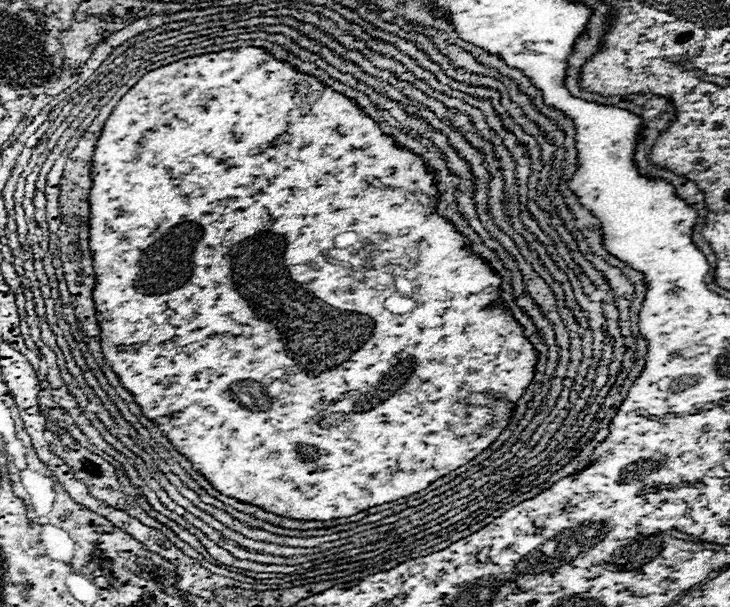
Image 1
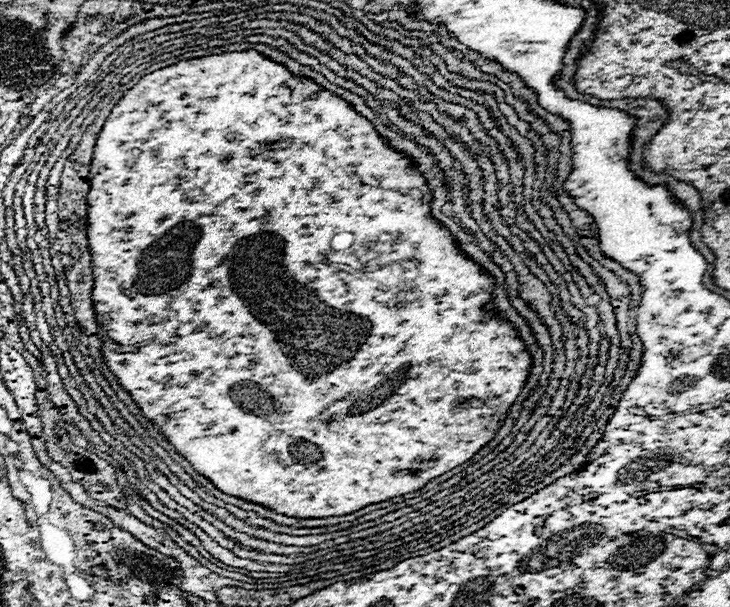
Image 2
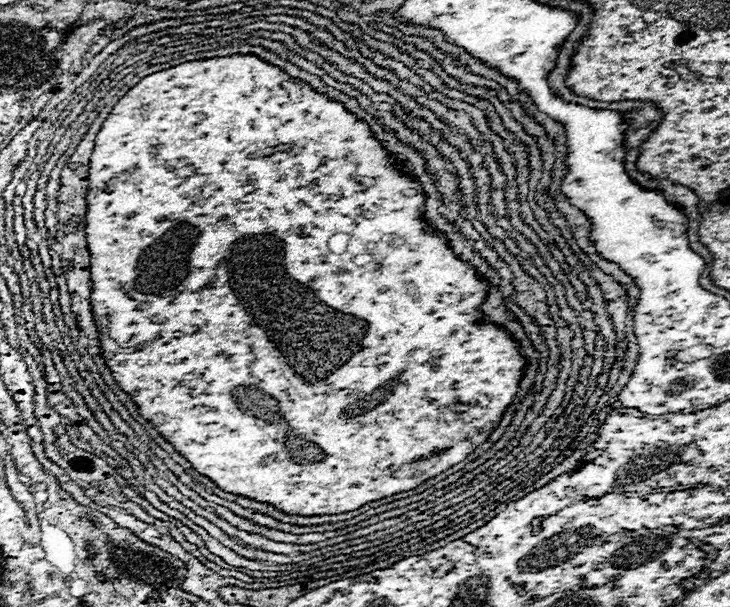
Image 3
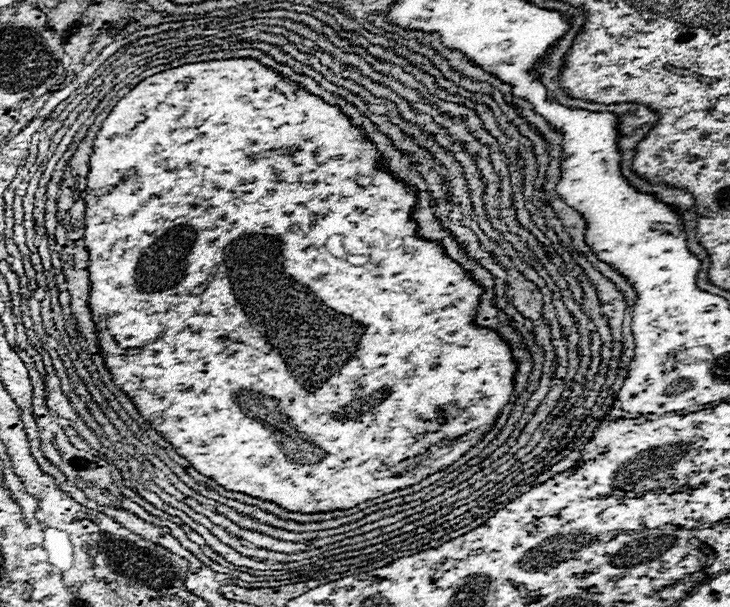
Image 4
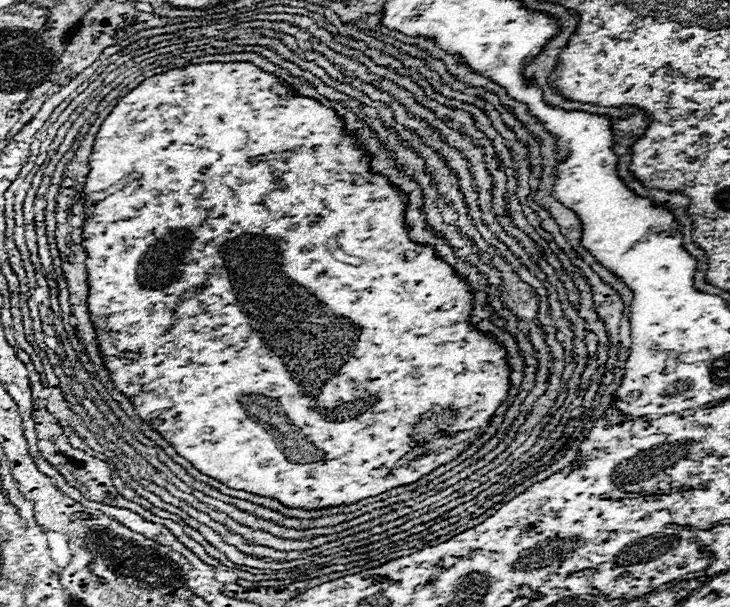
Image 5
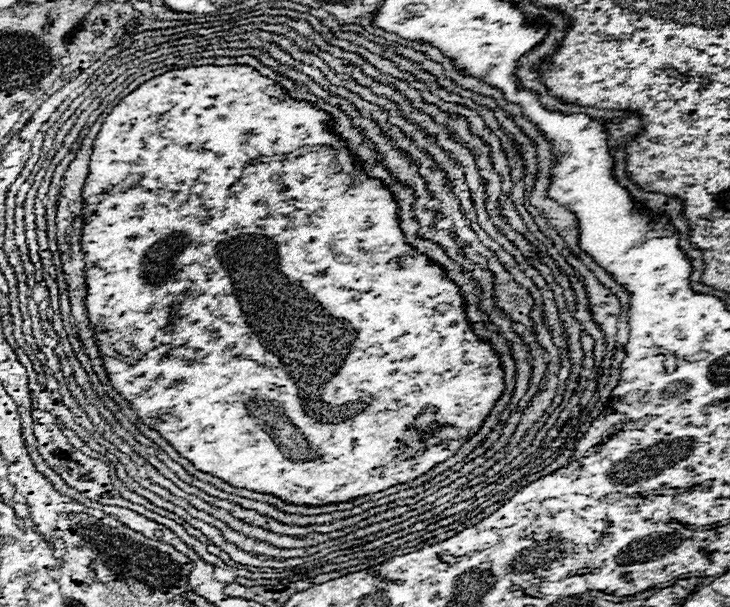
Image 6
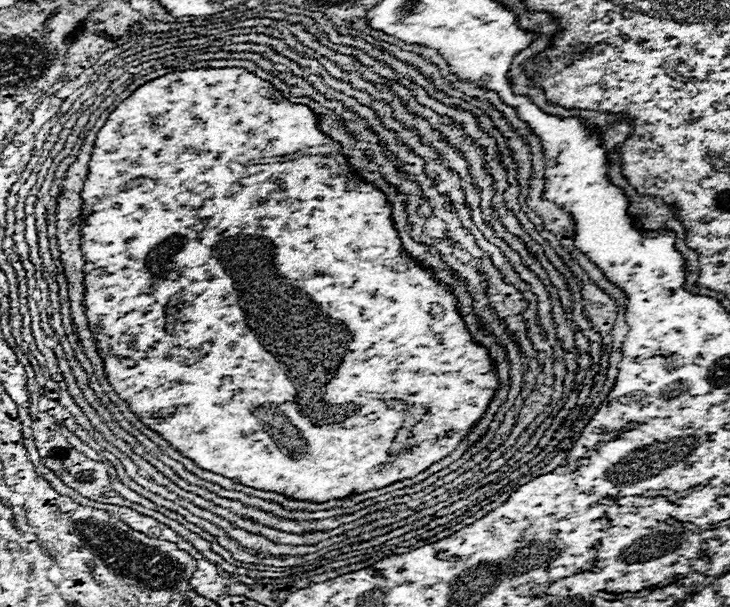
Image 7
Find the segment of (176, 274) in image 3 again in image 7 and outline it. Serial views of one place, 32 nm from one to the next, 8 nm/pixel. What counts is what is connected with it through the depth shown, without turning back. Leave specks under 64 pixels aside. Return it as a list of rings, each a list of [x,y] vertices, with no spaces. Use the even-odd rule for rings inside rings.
[[[244,68],[172,72],[140,86],[128,96],[98,132],[82,188],[82,214],[84,310],[104,360],[106,378],[114,392],[150,430],[158,432],[182,456],[194,460],[196,466],[204,470],[246,486],[314,502],[346,498],[352,492],[378,490],[392,482],[412,478],[448,456],[470,426],[486,412],[498,388],[498,376],[492,374],[492,360],[486,348],[474,344],[466,332],[454,296],[402,252],[384,194],[372,184],[362,182],[360,176],[350,174],[340,144],[318,130],[314,112],[308,106],[290,104],[268,82]],[[292,130],[302,130],[302,136],[312,136],[316,154],[272,166],[240,164],[272,156],[288,158],[288,152],[280,148],[284,146],[284,138],[270,138],[270,134],[292,134]]]

